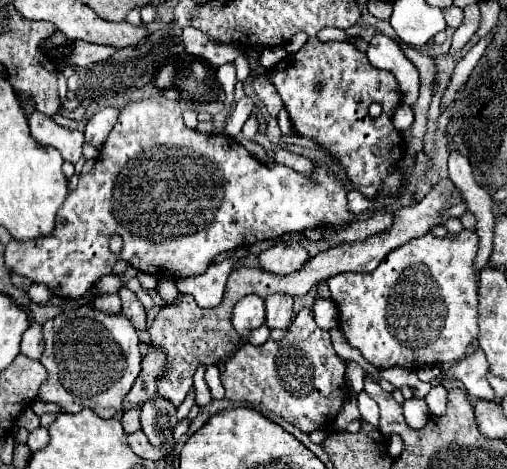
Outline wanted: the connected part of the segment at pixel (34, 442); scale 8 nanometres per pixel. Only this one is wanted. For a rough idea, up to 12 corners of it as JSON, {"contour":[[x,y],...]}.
{"contour":[[40,426],[30,432],[26,444],[32,452],[42,450],[50,440],[48,430]]}

